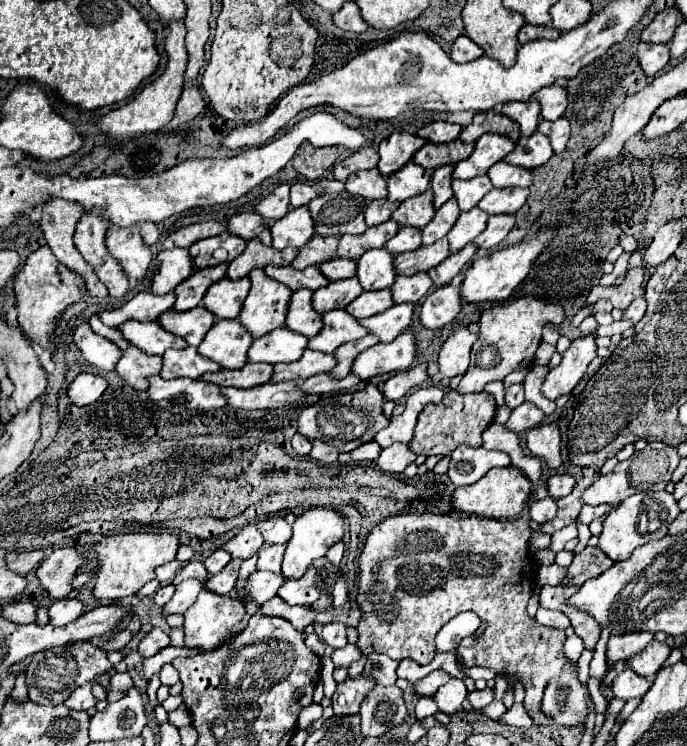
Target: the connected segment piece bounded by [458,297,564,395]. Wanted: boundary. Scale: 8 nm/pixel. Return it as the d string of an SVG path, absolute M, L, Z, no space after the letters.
M520 297L508 305L486 309L480 317L478 343L472 347L472 361L458 383L458 393L480 393L490 381L502 381L512 371L532 367L536 349L542 341L542 325L554 317L564 317L564 309L536 297Z

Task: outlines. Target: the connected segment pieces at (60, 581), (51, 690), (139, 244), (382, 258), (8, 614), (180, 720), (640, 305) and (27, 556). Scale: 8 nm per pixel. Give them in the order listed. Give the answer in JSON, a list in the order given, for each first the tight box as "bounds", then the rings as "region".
[{"bounds":[36,545,90,599],"region":[[[76,545],[72,549],[52,551],[36,569],[40,587],[46,589],[54,599],[66,597],[72,591],[70,581],[74,579],[76,571],[84,565],[88,557],[90,557],[90,549],[82,545]]]},{"bounds":[26,641,112,705],"region":[[[90,641],[84,643],[68,643],[60,647],[46,649],[42,653],[36,653],[26,669],[26,685],[28,685],[28,697],[38,705],[58,705],[64,703],[66,697],[80,687],[82,683],[90,681],[98,673],[104,673],[106,669],[112,669],[108,661],[108,653]]]},{"bounds":[106,225,152,279],"region":[[[110,225],[106,233],[106,245],[110,253],[118,259],[124,273],[134,279],[142,279],[152,263],[152,253],[148,245],[142,241],[140,231],[132,231],[132,227]]]},{"bounds":[356,249,394,291],"region":[[[370,249],[356,261],[356,279],[364,291],[386,289],[394,277],[394,257],[386,249]]]},{"bounds":[2,601,38,623],"region":[[[14,601],[12,605],[8,605],[2,611],[2,617],[14,621],[14,623],[34,623],[36,621],[36,611],[38,605],[34,605],[32,601]]]},{"bounds":[168,705,192,729],"region":[[[180,705],[176,711],[168,713],[168,721],[180,729],[180,727],[192,725],[192,715],[190,715],[190,711],[186,709],[186,705]]]},{"bounds":[622,297,646,323],"region":[[[636,297],[624,311],[624,317],[622,319],[628,319],[630,323],[638,323],[646,313],[646,301],[644,297]]]},{"bounds":[6,551,44,575],"region":[[[30,551],[30,553],[8,553],[6,567],[18,575],[26,575],[44,559],[44,551]]]}]

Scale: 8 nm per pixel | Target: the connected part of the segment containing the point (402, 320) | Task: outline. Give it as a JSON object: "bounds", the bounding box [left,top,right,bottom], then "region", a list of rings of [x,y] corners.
{"bounds":[360,303,412,343],"region":[[[402,303],[402,305],[392,305],[384,313],[362,319],[360,325],[368,329],[368,333],[376,335],[382,343],[388,343],[394,337],[398,337],[410,325],[410,321],[412,321],[412,305]]]}

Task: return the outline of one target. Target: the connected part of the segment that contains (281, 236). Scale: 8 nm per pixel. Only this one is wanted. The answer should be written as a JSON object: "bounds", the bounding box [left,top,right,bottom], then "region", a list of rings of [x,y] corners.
{"bounds":[270,207,314,247],"region":[[[306,207],[290,209],[282,219],[270,225],[272,247],[302,247],[314,235],[314,223],[310,221],[310,211]]]}

